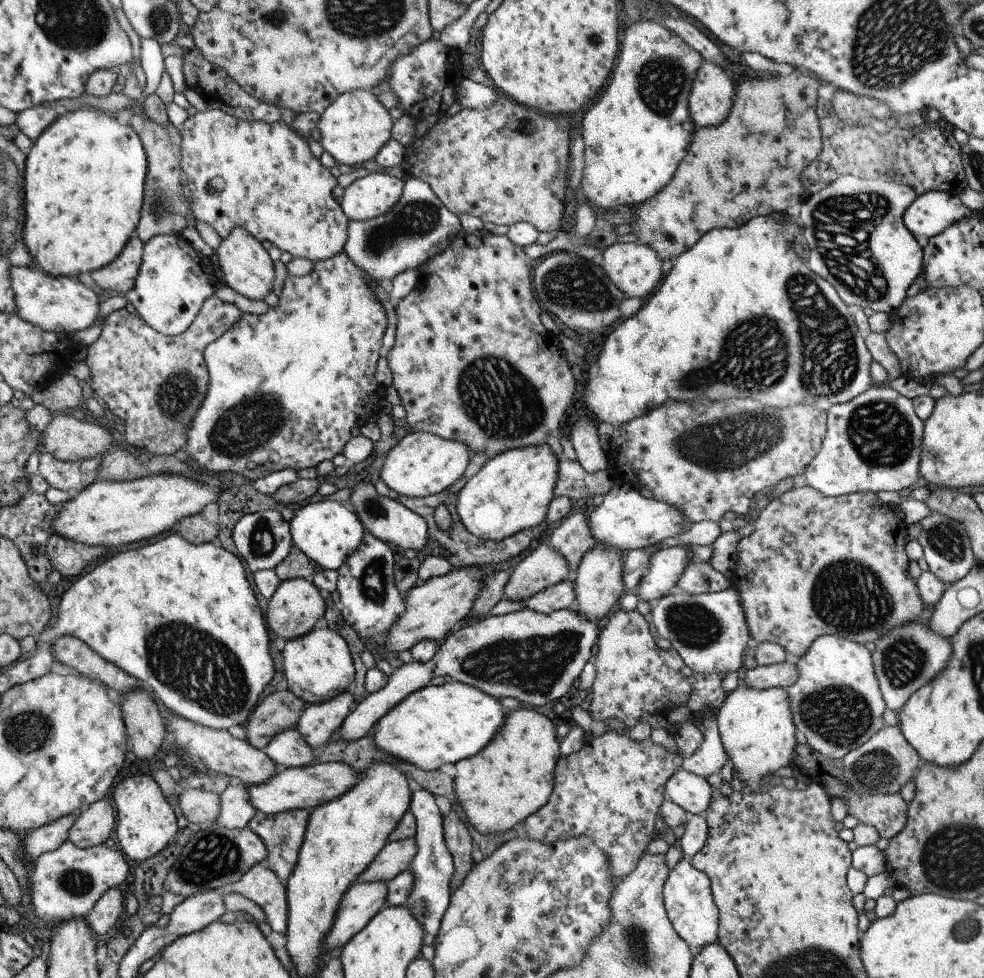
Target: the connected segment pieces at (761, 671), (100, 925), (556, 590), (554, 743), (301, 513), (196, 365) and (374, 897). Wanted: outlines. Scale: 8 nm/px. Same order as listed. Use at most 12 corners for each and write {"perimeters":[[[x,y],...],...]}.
{"perimeters":[[[792,662],[757,665],[740,680],[750,688],[788,688],[798,680]],[[110,888],[85,916],[98,936],[108,937],[124,917],[124,895]],[[574,578],[562,580],[523,600],[542,614],[573,608]],[[507,711],[455,764],[473,833],[508,832],[546,804],[561,754],[544,714]],[[332,500],[289,526],[303,560],[336,571],[362,546],[361,519]],[[216,295],[163,335],[124,307],[88,346],[123,444],[173,456],[208,388],[205,351],[244,313]],[[387,882],[346,891],[326,952],[344,947],[386,906]]]}

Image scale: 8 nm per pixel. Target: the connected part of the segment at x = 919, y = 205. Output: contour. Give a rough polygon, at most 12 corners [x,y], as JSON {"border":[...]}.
{"border":[[928,191],[903,214],[914,236],[944,232],[968,209],[956,194]]}

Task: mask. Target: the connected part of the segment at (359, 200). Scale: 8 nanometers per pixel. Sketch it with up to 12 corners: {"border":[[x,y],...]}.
{"border":[[375,172],[344,189],[354,222],[377,219],[398,204],[404,178]]}

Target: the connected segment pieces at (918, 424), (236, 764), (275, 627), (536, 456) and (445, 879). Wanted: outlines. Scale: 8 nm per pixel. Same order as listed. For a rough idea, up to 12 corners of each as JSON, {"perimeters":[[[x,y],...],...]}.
{"perimeters":[[[872,387],[827,410],[804,469],[828,497],[904,491],[920,470],[912,398]],[[162,712],[177,748],[207,770],[266,784],[279,768],[263,749]],[[304,578],[269,598],[270,630],[282,640],[312,632],[324,598]],[[546,442],[488,459],[458,493],[468,532],[542,524],[558,456]],[[411,793],[418,852],[405,906],[433,944],[450,902],[453,856],[434,794]]]}

